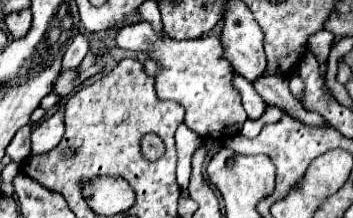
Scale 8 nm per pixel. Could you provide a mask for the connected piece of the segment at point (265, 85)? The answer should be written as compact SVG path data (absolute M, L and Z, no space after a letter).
M258 77L252 87L266 103L286 109L290 117L300 119L304 125L326 125L324 117L320 117L318 113L308 113L302 109L300 103L296 103L294 95L288 89L288 77Z

